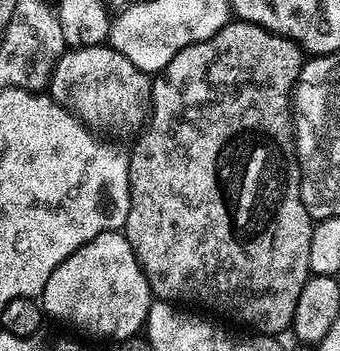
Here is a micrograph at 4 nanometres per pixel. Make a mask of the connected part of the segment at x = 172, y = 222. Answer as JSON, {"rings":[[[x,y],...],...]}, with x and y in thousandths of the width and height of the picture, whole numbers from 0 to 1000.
{"rings":[[[691,51],[609,114],[544,131],[544,142],[509,154],[497,188],[474,197],[447,225],[438,339],[415,385],[394,402],[397,425],[379,433],[374,459],[385,573],[368,670],[456,855],[559,872],[600,892],[635,889],[668,912],[694,912],[697,920],[718,923],[726,932],[718,937],[747,940],[762,952],[824,952],[821,946],[841,949],[853,937],[856,909],[874,883],[874,849],[885,849],[897,803],[921,783],[909,758],[909,689],[921,630],[885,575],[871,527],[844,524],[841,507],[832,504],[832,467],[859,464],[868,439],[862,265],[894,179],[891,140],[859,114],[788,91],[765,68],[735,68],[726,57]]]}

